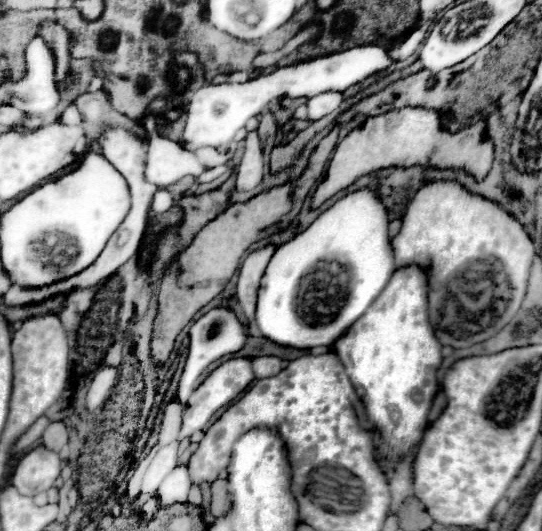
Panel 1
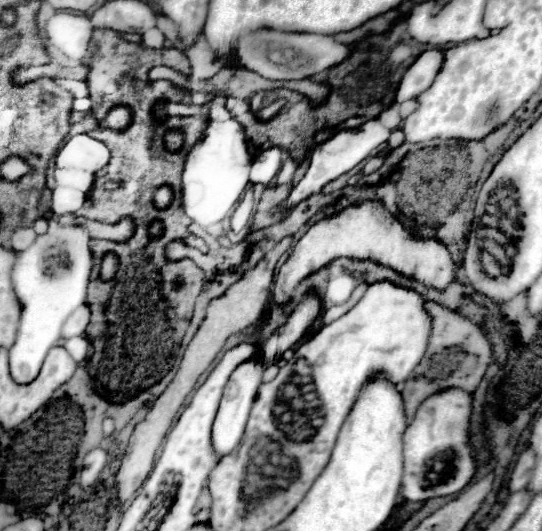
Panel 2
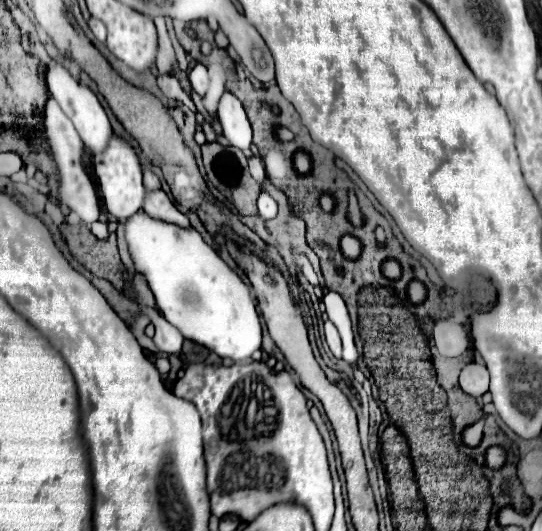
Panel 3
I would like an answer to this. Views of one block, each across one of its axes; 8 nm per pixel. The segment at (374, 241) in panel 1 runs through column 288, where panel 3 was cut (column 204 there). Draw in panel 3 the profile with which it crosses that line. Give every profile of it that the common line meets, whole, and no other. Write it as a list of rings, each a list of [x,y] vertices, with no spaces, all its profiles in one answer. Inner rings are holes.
[[[138,210],[130,218],[126,218],[124,236],[136,270],[146,278],[152,294],[156,296],[156,306],[160,314],[172,326],[176,326],[182,332],[182,336],[186,336],[192,342],[204,344],[220,358],[230,358],[234,362],[252,362],[262,342],[260,316],[256,312],[254,298],[250,296],[250,290],[242,282],[242,278],[218,256],[218,252],[210,244],[204,242],[198,230],[174,226],[170,222],[162,222],[158,218],[148,216],[144,210]]]

